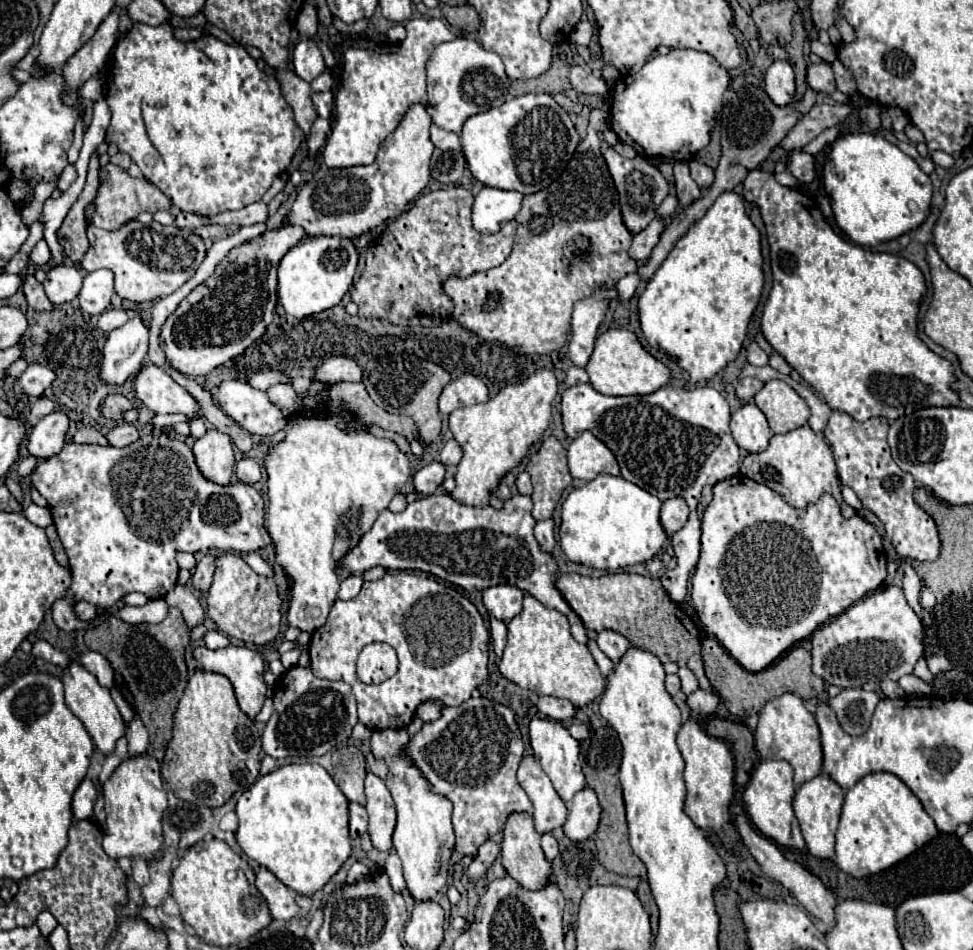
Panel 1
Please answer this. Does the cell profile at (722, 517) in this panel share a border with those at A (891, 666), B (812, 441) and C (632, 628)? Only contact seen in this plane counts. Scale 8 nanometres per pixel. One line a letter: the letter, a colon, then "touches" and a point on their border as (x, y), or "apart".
A: touches (842, 611)
B: touches (795, 506)
C: touches (699, 625)

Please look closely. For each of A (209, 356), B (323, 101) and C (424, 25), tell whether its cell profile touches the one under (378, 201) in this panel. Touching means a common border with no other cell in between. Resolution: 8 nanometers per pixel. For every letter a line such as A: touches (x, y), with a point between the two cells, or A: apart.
A: touches (299, 225)
B: apart
C: touches (379, 146)

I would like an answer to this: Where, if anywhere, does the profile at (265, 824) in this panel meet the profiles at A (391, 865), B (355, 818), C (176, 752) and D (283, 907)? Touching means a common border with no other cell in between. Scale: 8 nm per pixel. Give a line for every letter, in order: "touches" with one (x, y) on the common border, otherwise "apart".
A: apart
B: touches (348, 823)
C: touches (252, 785)
D: touches (279, 879)

